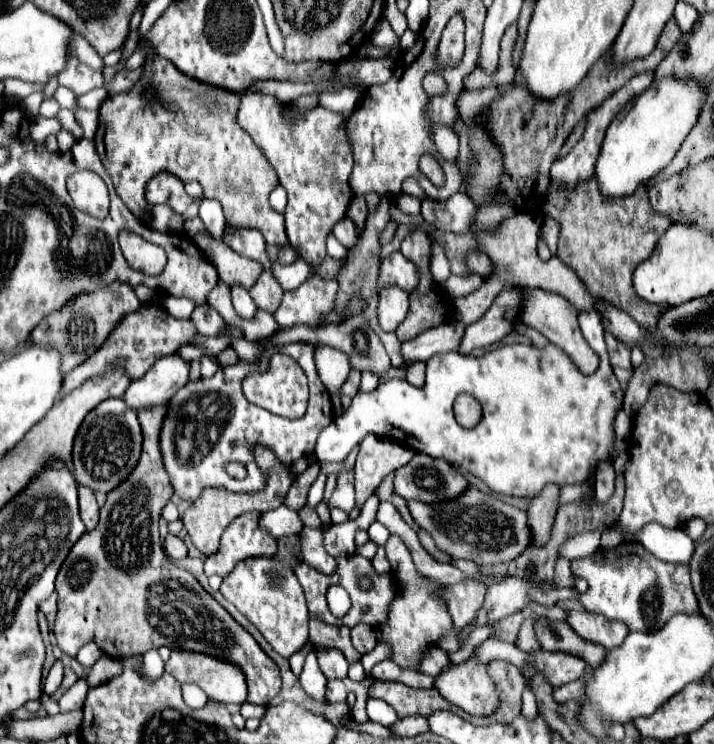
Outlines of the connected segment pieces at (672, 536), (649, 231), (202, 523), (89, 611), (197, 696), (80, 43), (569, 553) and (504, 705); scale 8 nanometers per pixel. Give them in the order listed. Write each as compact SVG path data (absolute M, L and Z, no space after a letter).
M650 523L632 539L642 543L650 553L658 553L658 559L670 563L690 563L694 551L694 541L682 527L668 529L660 527L658 523Z
M588 179L570 193L556 191L554 183L548 189L542 209L548 217L560 223L558 259L562 259L580 275L594 297L600 297L612 305L620 305L642 327L652 329L658 315L666 307L650 305L636 297L632 289L632 271L640 261L650 257L656 241L664 235L672 221L652 211L644 185L638 187L634 195L622 199L606 199L592 183L596 183L596 179Z
M256 447L254 451L254 457L256 457L256 463L270 471L270 481L266 485L264 491L260 493L230 493L226 489L206 489L188 509L186 513L182 515L182 521L184 521L184 527L192 539L192 543L202 551L202 553L216 553L218 551L218 545L220 545L220 535L222 531L230 525L230 521L242 513L248 513L248 511L260 511L260 513L268 513L276 507L282 505L290 485L292 485L292 479L290 479L290 471L288 467L284 467L274 455L272 451L268 451L266 447Z
M164 405L138 411L138 421L144 435L140 463L128 475L128 479L120 483L120 487L108 493L108 499L100 509L100 523L94 527L94 531L84 533L76 541L76 545L70 549L66 561L58 571L56 577L58 615L54 623L58 647L74 657L82 645L86 645L88 641L96 641L102 653L110 655L112 659L136 653L142 655L148 649L162 645L168 645L170 649L188 649L188 651L220 655L224 659L232 659L244 669L248 683L248 701L256 705L268 705L280 693L278 665L260 649L254 637L238 621L234 621L234 617L210 593L202 589L202 585L194 579L194 575L176 567L162 551L158 519L162 507L174 493L158 449L158 433L164 415L166 415Z
M184 683L182 685L182 695L184 695L184 701L186 701L186 705L190 709L202 709L208 703L206 693L200 687L190 685L190 683Z
M72 33L72 35L76 35L76 39L72 39L72 55L78 57L84 65L88 65L96 71L102 71L104 69L102 57L90 47L90 43L80 33Z
M606 527L602 529L596 529L596 531L588 531L588 533L580 533L572 539L568 539L562 547L560 547L560 557L566 557L566 559L578 559L578 557L586 557L586 555L592 555L594 551L598 551L598 545L600 545L600 535Z
M490 661L488 663L488 675L492 675L496 689L500 693L500 707L496 713L490 715L490 723L510 723L520 715L520 705L522 705L522 691L526 687L532 687L536 695L550 695L552 687L548 683L538 683L538 681L528 681L508 661Z

